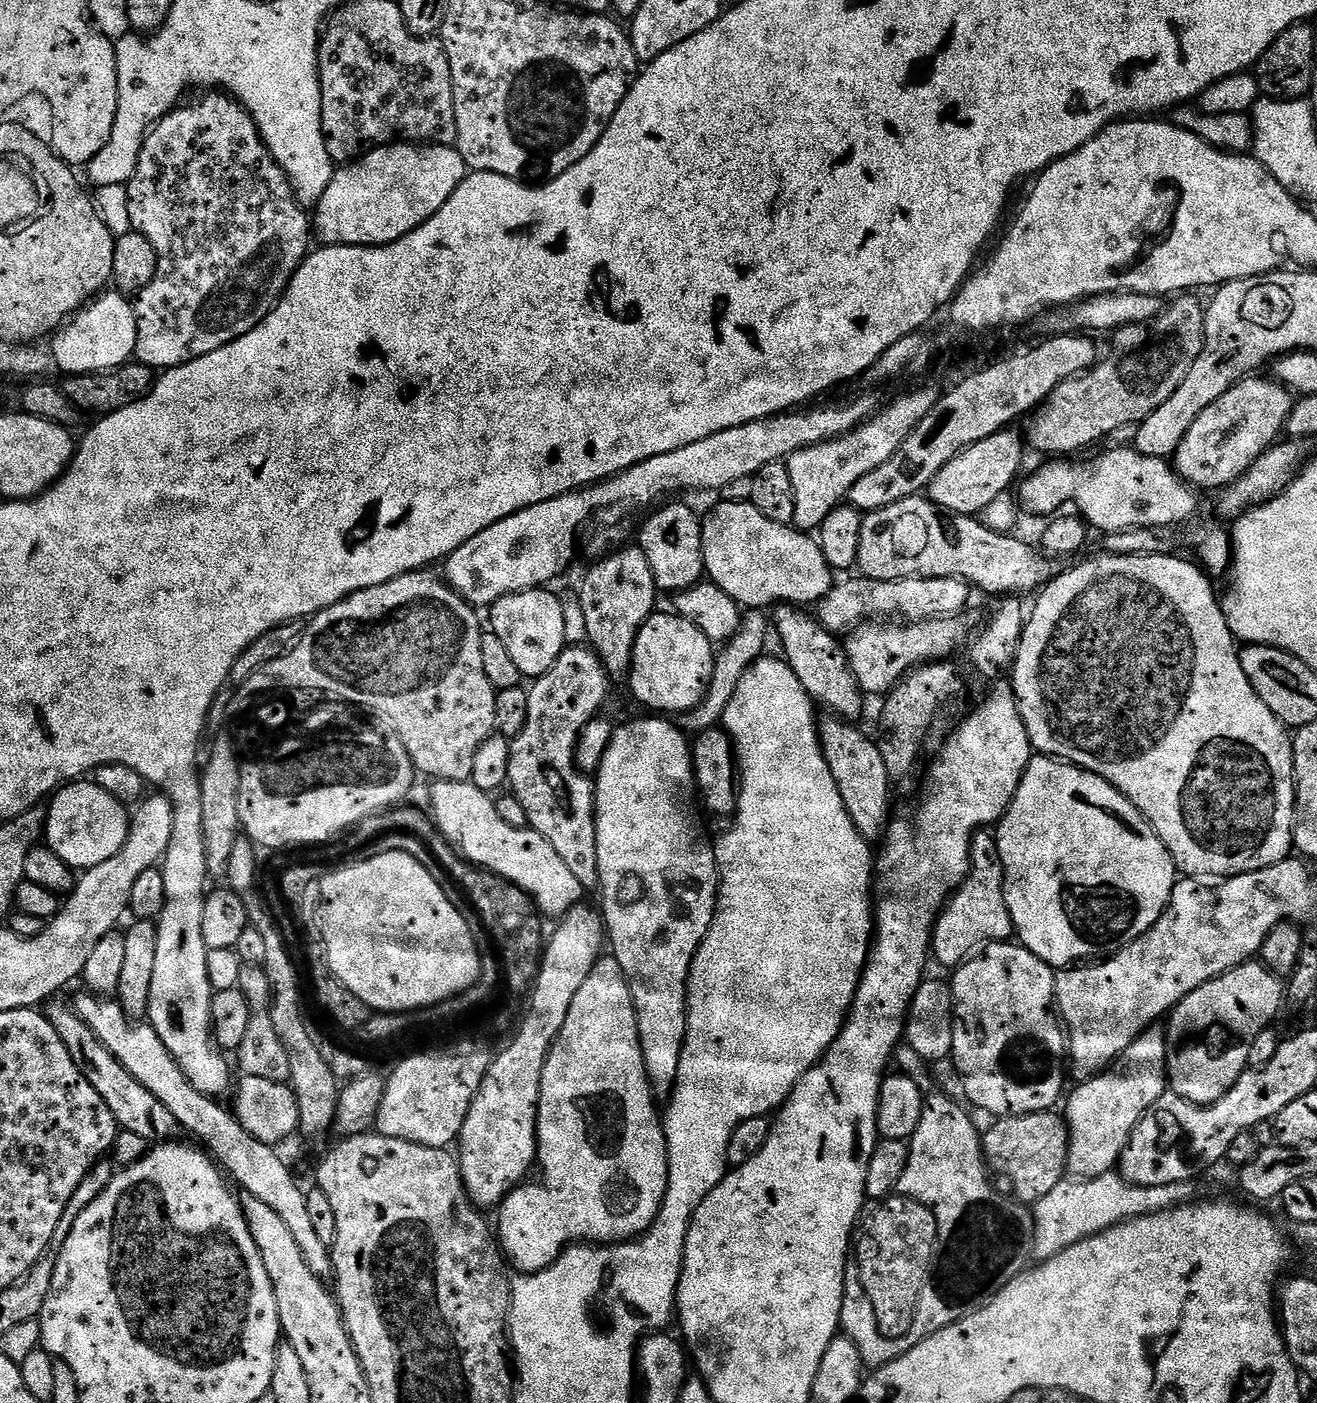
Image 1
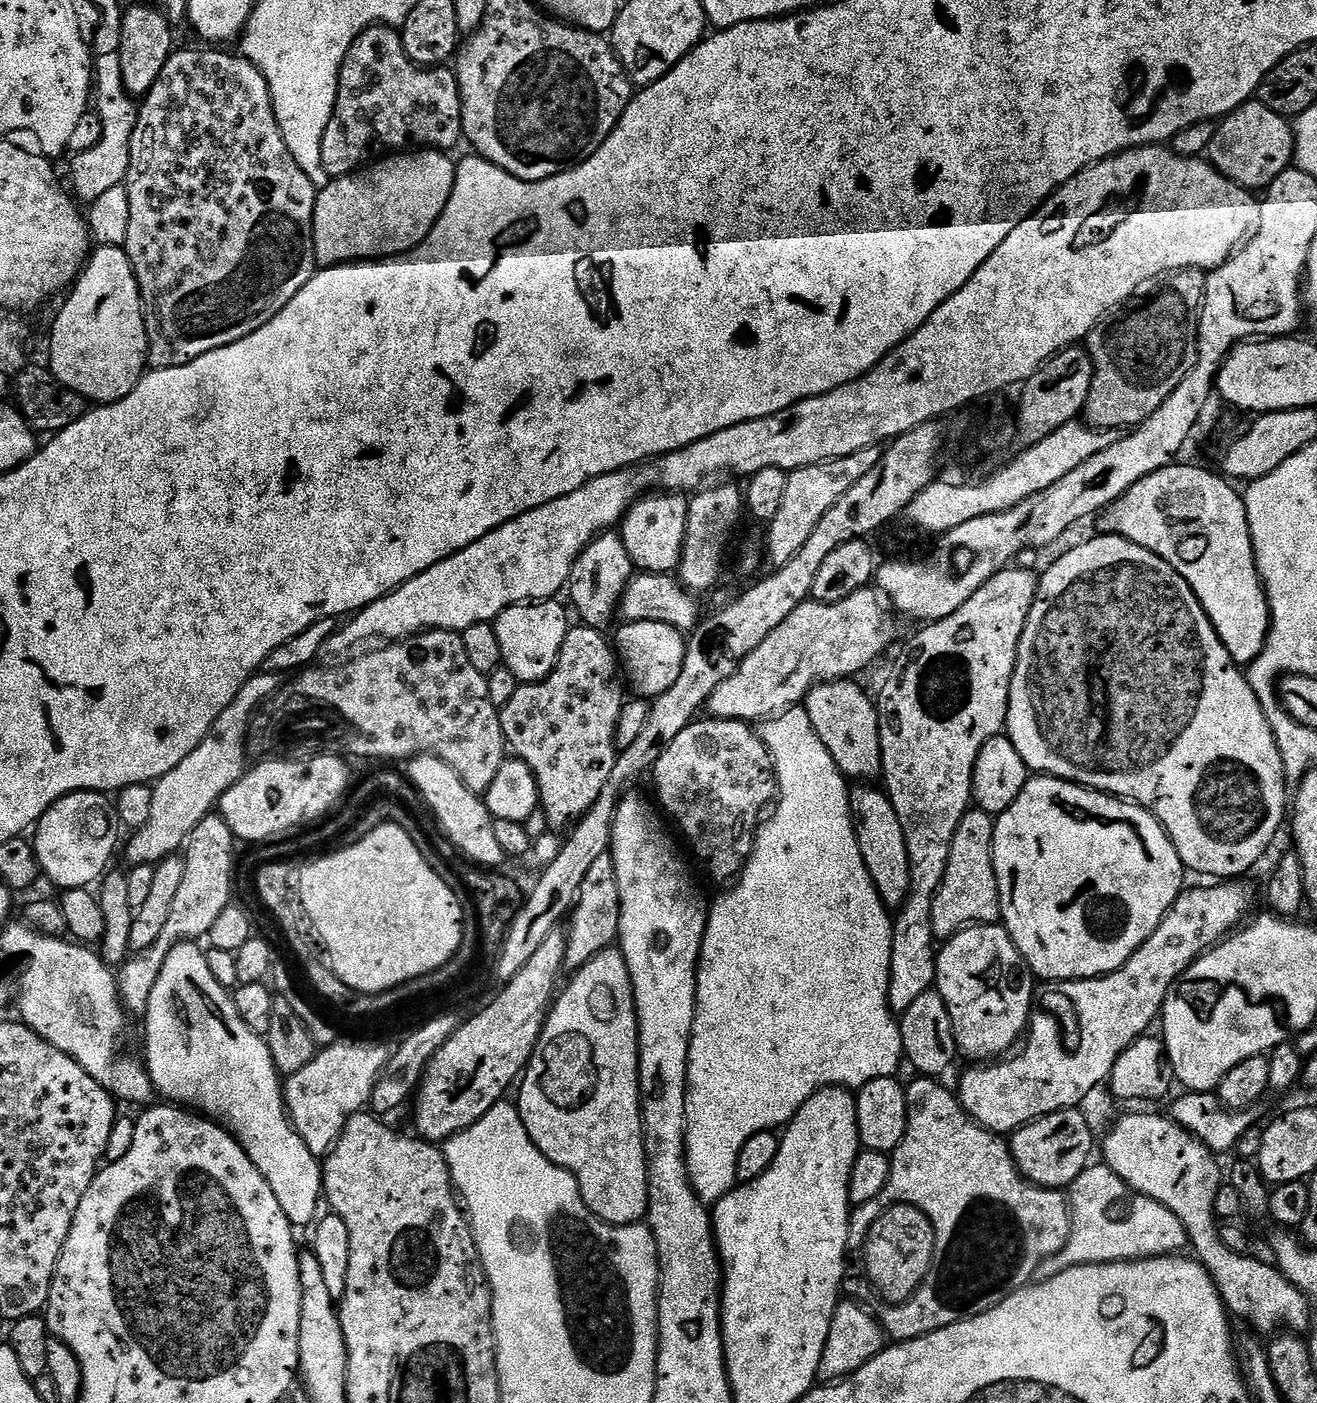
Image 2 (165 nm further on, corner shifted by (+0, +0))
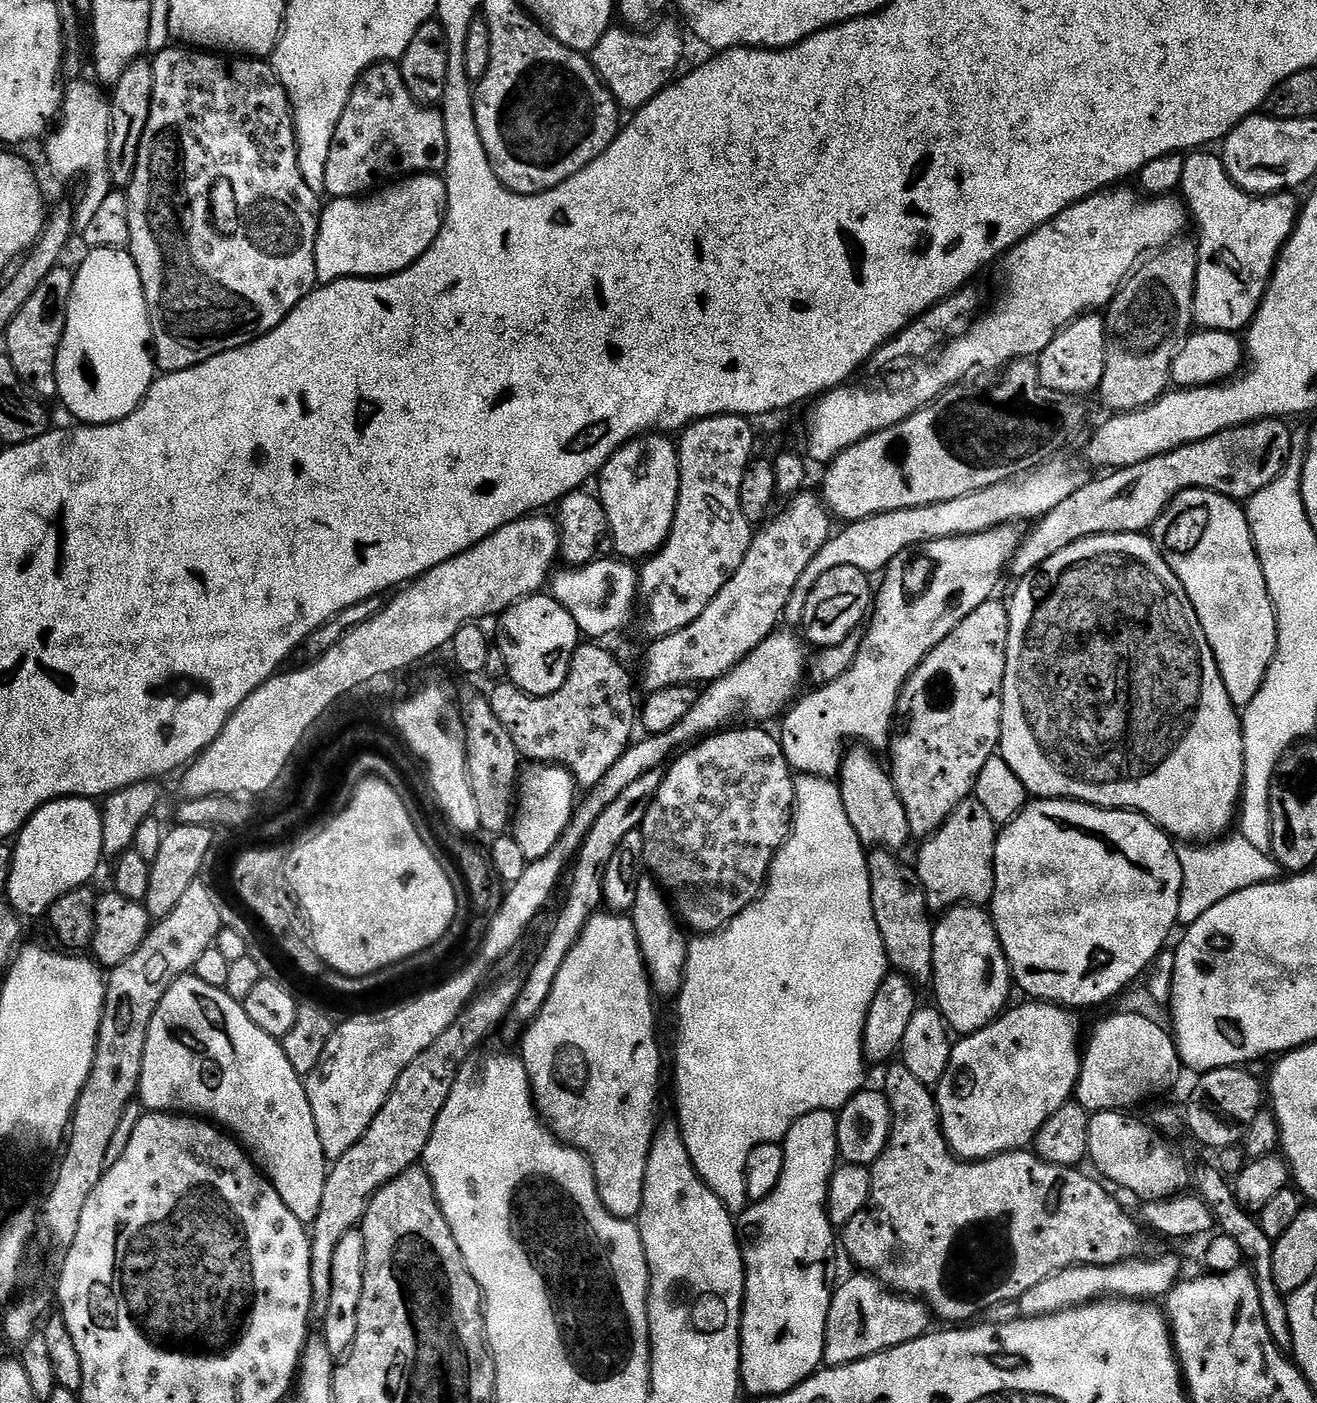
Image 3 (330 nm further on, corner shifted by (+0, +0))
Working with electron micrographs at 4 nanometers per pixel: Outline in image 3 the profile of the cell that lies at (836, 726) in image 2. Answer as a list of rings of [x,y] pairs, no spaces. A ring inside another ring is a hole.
[[[852,746],[840,761],[838,783],[842,802],[846,806],[846,818],[850,818],[850,826],[854,826],[865,846],[900,850],[912,836],[910,822],[906,818],[906,806],[902,806],[902,798],[898,798],[891,771],[885,761],[883,764],[876,756],[879,755],[867,746]]]

